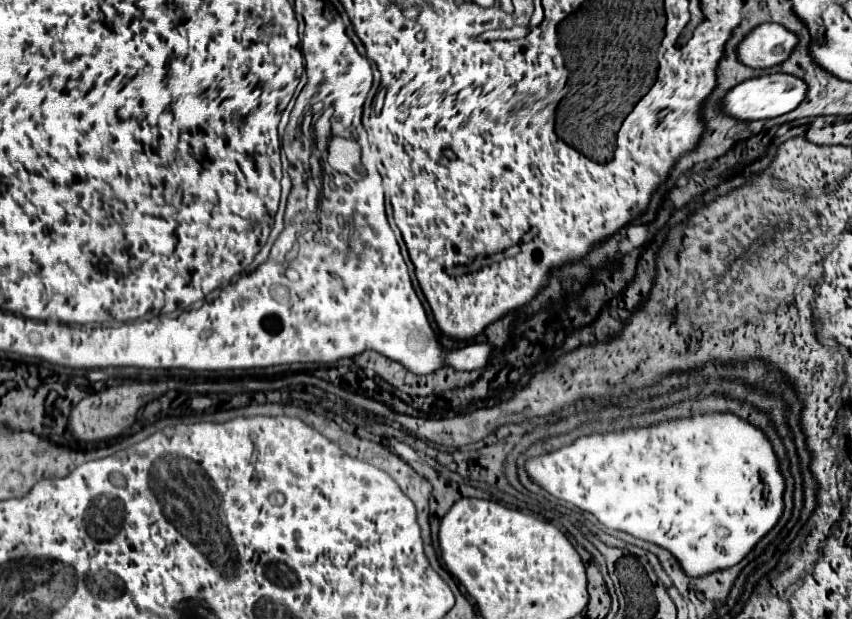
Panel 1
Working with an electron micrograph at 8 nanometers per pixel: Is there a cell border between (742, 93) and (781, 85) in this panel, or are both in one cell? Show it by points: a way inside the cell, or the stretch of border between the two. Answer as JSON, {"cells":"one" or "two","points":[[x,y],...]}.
{"cells":"one","points":[[763,96]]}

